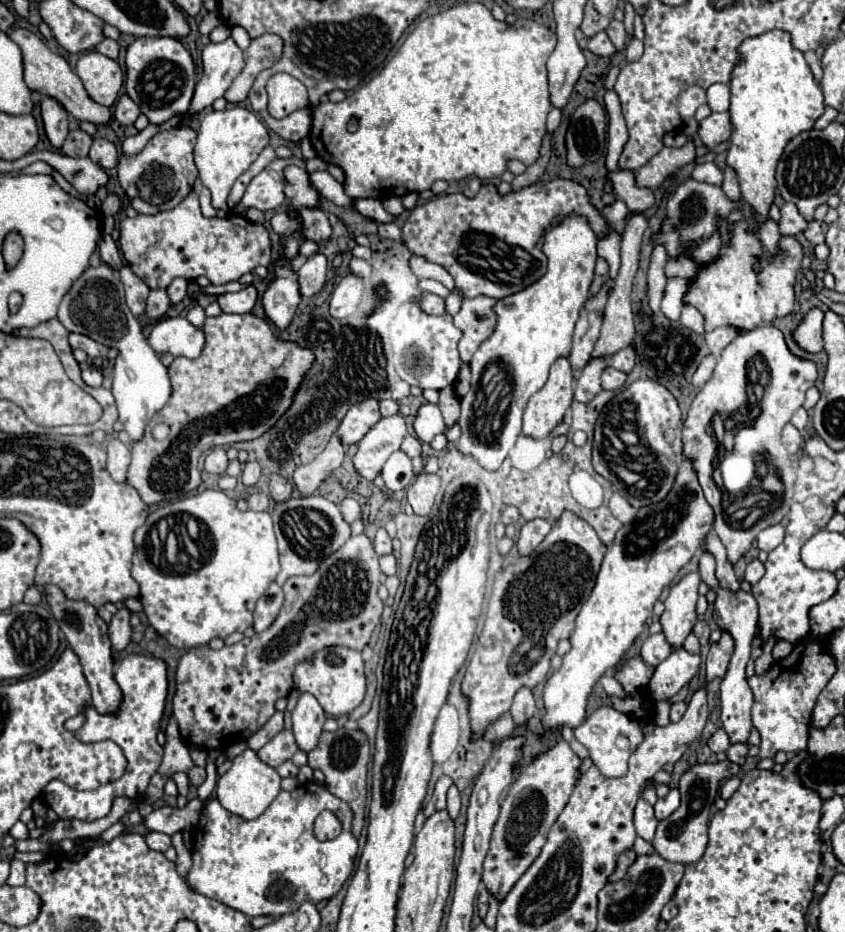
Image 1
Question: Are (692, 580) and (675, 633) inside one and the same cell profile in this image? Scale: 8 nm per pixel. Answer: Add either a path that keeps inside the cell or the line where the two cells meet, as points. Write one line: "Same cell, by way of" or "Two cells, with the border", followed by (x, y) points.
Same cell, by way of (675, 599), (674, 633)

